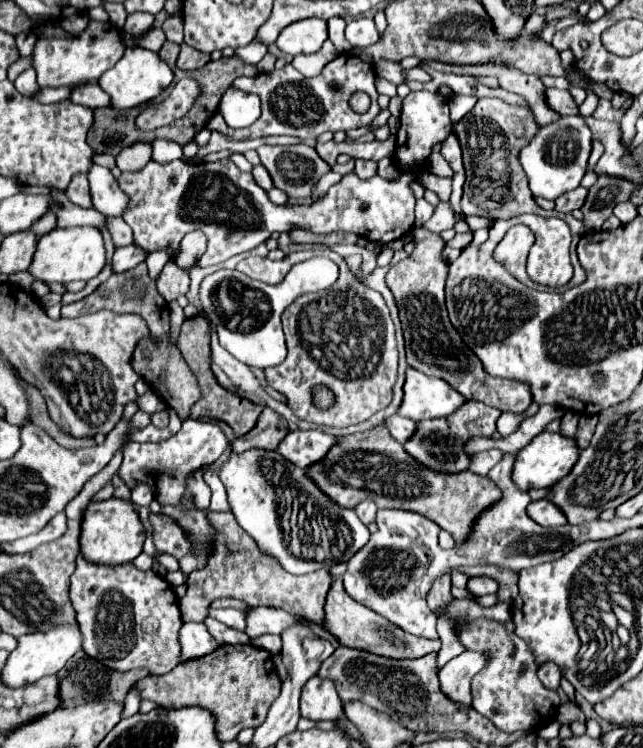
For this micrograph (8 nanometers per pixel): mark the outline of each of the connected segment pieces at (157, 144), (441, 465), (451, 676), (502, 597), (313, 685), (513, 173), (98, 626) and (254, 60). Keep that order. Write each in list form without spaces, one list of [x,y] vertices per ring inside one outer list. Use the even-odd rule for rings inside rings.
[[[154,140],[152,142],[152,160],[158,164],[166,164],[182,158],[182,146],[172,140]]]
[[[464,402],[454,414],[446,418],[434,418],[434,420],[422,420],[416,424],[414,434],[402,444],[404,450],[418,460],[422,466],[442,472],[442,474],[456,474],[468,470],[468,454],[464,452],[464,446],[474,436],[492,436],[496,432],[496,420],[500,416],[500,410],[486,406],[484,402]]]
[[[472,650],[452,658],[438,672],[442,692],[454,702],[470,704],[470,682],[488,662],[490,656],[486,652],[472,652]]]
[[[492,565],[462,566],[462,568],[456,569],[468,577],[486,575],[490,576],[490,578],[494,578],[494,580],[498,582],[498,592],[496,592],[496,596],[498,596],[500,602],[510,604],[510,602],[516,598],[516,592],[518,592],[518,574],[516,574],[516,572],[504,572],[502,568]]]
[[[314,676],[304,684],[300,698],[300,716],[308,720],[338,720],[344,714],[342,700],[330,680]]]
[[[480,98],[472,112],[468,112],[458,124],[454,124],[454,132],[462,144],[464,152],[464,168],[466,168],[466,184],[464,184],[464,200],[462,200],[462,212],[466,216],[476,214],[484,216],[488,220],[508,220],[514,216],[524,214],[524,210],[540,210],[542,216],[558,216],[562,218],[570,230],[572,230],[572,266],[574,266],[574,276],[564,289],[574,288],[580,282],[586,280],[586,272],[576,258],[576,244],[584,236],[584,224],[572,214],[560,216],[556,210],[546,212],[542,210],[536,202],[534,196],[528,188],[528,176],[522,170],[520,164],[520,150],[530,144],[530,140],[536,136],[540,130],[540,124],[534,120],[532,112],[524,108],[514,108],[504,104],[498,98]]]
[[[82,556],[76,560],[76,572],[72,574],[70,600],[78,616],[78,626],[82,632],[82,648],[88,656],[100,660],[112,670],[134,670],[146,668],[152,676],[164,676],[176,668],[180,662],[178,630],[182,628],[178,598],[172,592],[172,586],[160,578],[154,570],[138,570],[132,562],[122,566],[96,566]]]
[[[250,42],[246,48],[238,48],[236,50],[236,56],[240,60],[244,60],[246,64],[258,64],[264,54],[268,52],[268,48],[264,48],[264,44],[256,44],[256,42]]]

